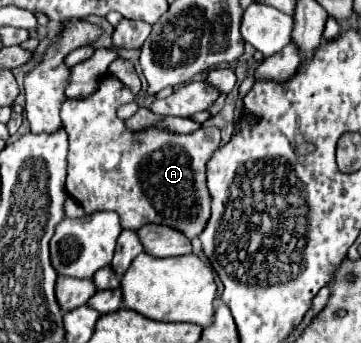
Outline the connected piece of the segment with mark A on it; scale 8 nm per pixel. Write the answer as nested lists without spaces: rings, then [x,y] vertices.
[[[104,74],[100,78],[100,88],[84,98],[84,100],[68,100],[62,106],[62,124],[70,138],[68,148],[68,180],[66,190],[68,194],[84,208],[86,214],[94,212],[116,212],[120,216],[122,230],[138,230],[144,224],[164,224],[174,230],[180,230],[188,240],[202,234],[210,218],[210,204],[212,196],[206,186],[206,164],[212,154],[220,146],[220,128],[202,124],[192,134],[168,134],[158,130],[148,130],[136,138],[136,132],[124,128],[124,122],[116,116],[116,108],[134,100],[132,92],[118,82]]]

